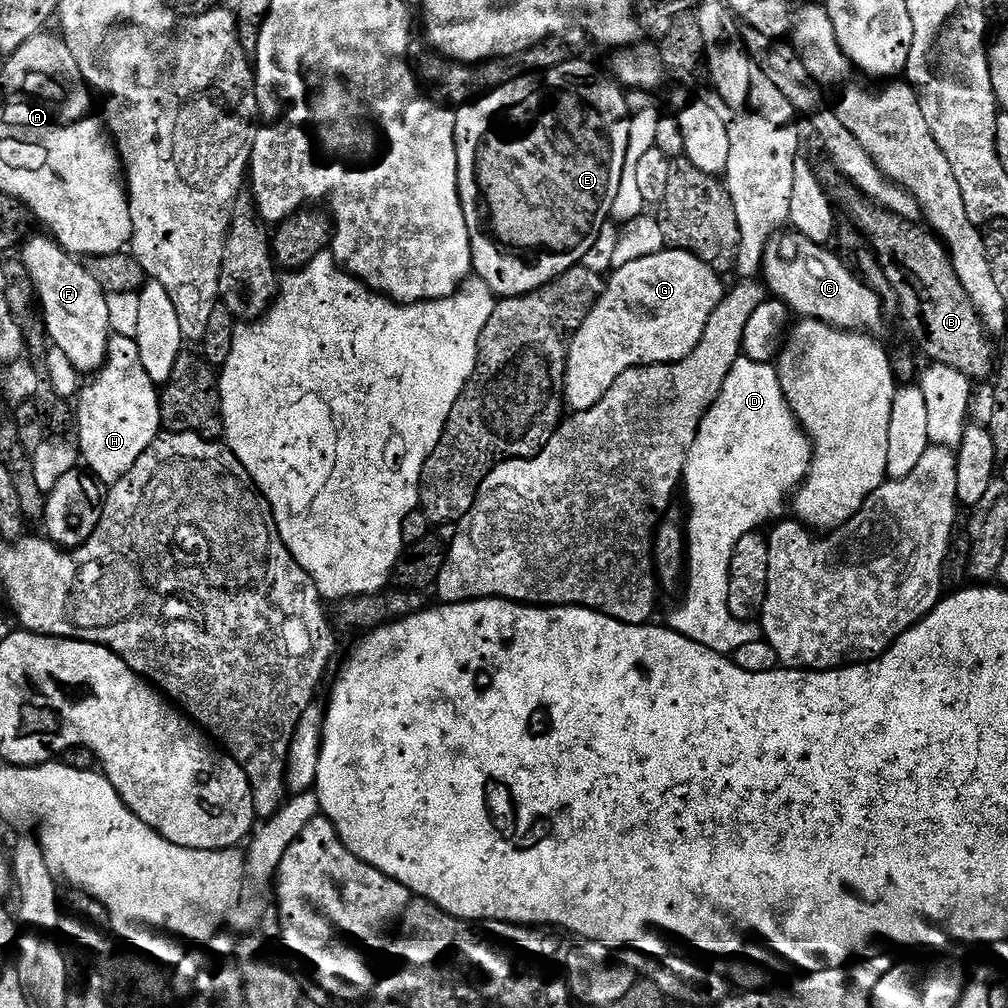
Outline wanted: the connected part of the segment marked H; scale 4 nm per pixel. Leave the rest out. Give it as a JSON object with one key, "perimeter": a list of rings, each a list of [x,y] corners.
{"perimeter":[[[113,335],[109,339],[108,356],[99,372],[89,380],[92,381],[79,389],[78,399],[74,404],[75,439],[78,441],[78,452],[83,463],[84,460],[88,463],[84,463],[87,471],[96,476],[102,485],[111,486],[132,469],[134,462],[138,462],[138,458],[142,458],[146,449],[161,435],[160,392],[150,374],[146,374],[146,366],[142,366],[142,354],[138,352],[135,339],[131,336]]]}

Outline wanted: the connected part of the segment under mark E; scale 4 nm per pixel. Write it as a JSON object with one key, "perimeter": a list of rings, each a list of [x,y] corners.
{"perimeter":[[[569,58],[565,64],[554,66],[545,72],[523,76],[506,86],[496,88],[469,103],[459,105],[456,113],[456,149],[458,150],[458,190],[462,210],[466,214],[466,226],[470,230],[472,247],[472,267],[475,275],[490,286],[497,297],[524,296],[551,280],[556,280],[564,272],[577,267],[580,260],[596,244],[600,227],[609,223],[614,194],[622,182],[622,170],[626,166],[628,141],[630,139],[630,120],[626,92],[611,75],[603,76],[588,60]]]}

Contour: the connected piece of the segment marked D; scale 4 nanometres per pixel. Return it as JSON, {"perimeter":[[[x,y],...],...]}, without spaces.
{"perimeter":[[[747,358],[736,360],[722,382],[722,390],[716,396],[716,401],[710,405],[707,414],[702,418],[693,445],[690,446],[688,457],[684,463],[682,496],[684,492],[685,498],[688,499],[689,508],[688,528],[686,527],[686,572],[688,568],[688,585],[684,588],[684,601],[669,614],[668,620],[666,620],[667,627],[721,654],[731,654],[738,650],[738,646],[744,646],[746,642],[758,642],[762,639],[762,629],[759,623],[752,620],[739,620],[738,618],[734,618],[734,614],[730,612],[730,606],[728,605],[728,595],[730,594],[730,558],[734,554],[734,546],[738,546],[738,542],[745,534],[757,531],[761,527],[759,524],[764,524],[767,520],[773,519],[772,521],[775,521],[777,519],[776,512],[783,510],[784,503],[787,500],[789,503],[790,497],[803,484],[805,477],[808,476],[808,467],[811,464],[812,441],[804,433],[800,423],[796,421],[796,416],[792,413],[792,407],[788,405],[786,398],[782,394],[782,386],[780,385],[780,379],[775,367],[772,364],[754,362]]]}

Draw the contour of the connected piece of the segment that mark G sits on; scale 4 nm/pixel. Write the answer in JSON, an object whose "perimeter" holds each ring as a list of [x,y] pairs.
{"perimeter":[[[674,247],[615,269],[569,343],[563,403],[572,412],[585,412],[626,370],[642,364],[673,364],[689,356],[726,291],[716,272],[693,252]]]}

